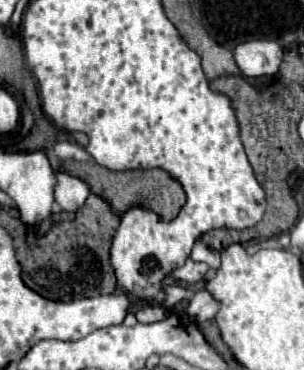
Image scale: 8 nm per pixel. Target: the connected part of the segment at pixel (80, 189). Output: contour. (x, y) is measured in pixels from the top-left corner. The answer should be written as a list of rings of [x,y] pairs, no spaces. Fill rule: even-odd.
[[[58,173],[58,185],[56,185],[56,203],[64,209],[64,211],[70,211],[74,213],[74,209],[80,209],[86,201],[86,197],[90,195],[90,187],[70,175],[70,173]]]

